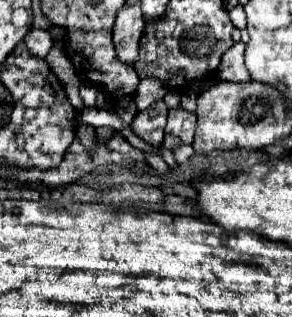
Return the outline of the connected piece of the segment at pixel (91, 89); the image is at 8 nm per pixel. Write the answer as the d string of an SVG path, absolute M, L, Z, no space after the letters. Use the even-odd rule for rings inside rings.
M82 84L79 88L79 94L86 107L96 106L96 93L97 88L93 85Z

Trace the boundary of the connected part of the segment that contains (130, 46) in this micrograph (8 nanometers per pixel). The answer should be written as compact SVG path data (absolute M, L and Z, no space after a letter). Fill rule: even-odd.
M138 1L134 5L124 5L114 23L114 47L118 59L126 65L134 65L134 57L138 57L138 41L144 31L144 17Z

